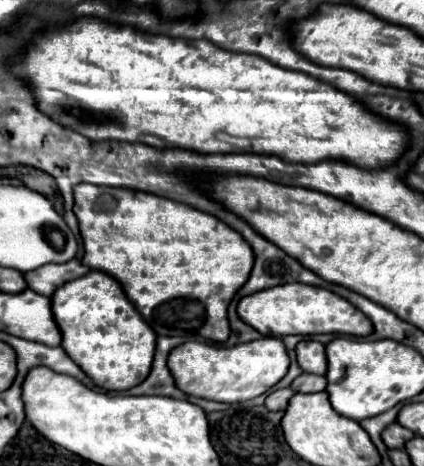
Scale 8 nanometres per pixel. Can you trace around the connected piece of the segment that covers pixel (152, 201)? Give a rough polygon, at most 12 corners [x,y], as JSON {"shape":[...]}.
{"shape":[[75,188],[83,262],[155,334],[229,338],[237,230],[163,196]]}

